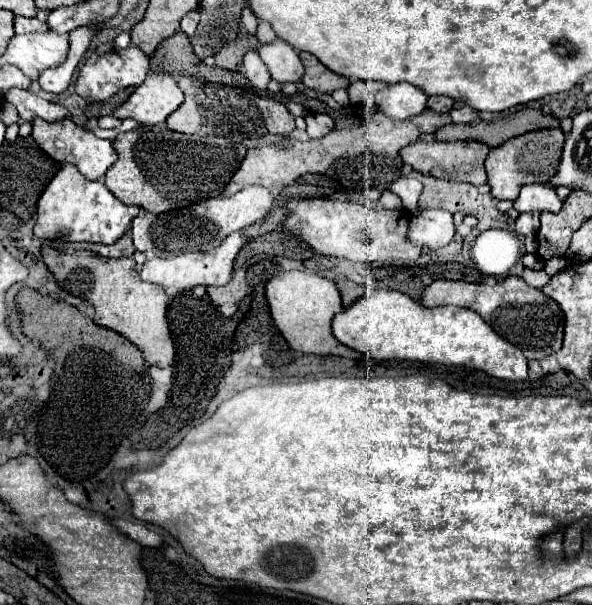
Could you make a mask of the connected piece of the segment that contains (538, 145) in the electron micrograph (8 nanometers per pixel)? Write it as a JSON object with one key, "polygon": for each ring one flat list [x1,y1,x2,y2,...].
{"polygon":[[560,128,556,130,538,130,538,132,526,132,524,136,512,138,498,148,492,148,486,156,486,172,488,172,488,184,492,186,492,196,496,200,516,200,520,194,520,188,524,184,536,184,536,182,548,182,556,166,560,164,564,146,564,134]]}

